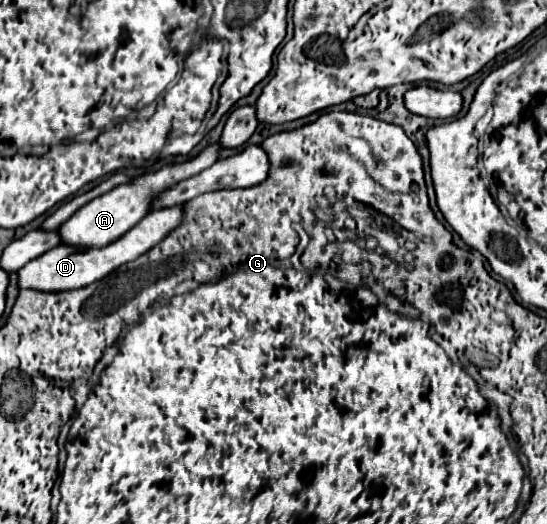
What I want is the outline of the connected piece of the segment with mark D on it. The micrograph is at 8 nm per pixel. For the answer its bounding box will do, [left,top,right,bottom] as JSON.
[18,205,182,293]

